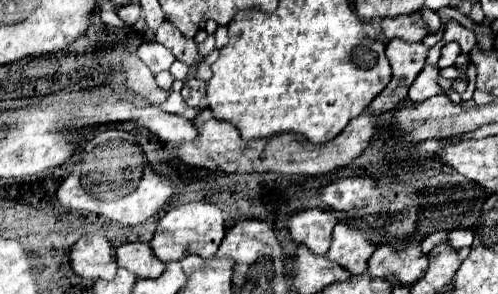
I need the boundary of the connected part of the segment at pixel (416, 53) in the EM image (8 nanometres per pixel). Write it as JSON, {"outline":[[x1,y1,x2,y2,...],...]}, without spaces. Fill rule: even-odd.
{"outline":[[391,40,387,44,385,54,393,68,393,76,391,76,391,82,387,84,387,88,369,104,371,112,375,112,375,116,395,110,397,104,407,98,409,86,413,84,413,80,425,66,427,50,429,48,423,46,423,42,407,44,403,40]]}

